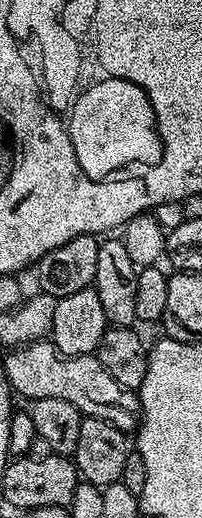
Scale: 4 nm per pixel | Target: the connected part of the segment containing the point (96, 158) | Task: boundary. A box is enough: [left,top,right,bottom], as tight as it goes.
[72,81,162,181]

